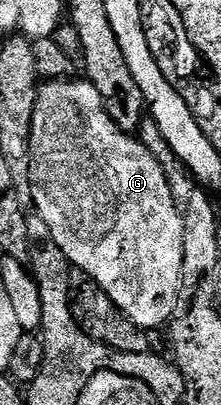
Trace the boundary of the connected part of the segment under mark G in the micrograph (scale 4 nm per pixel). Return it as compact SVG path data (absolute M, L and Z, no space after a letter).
M63 79L61 81L46 81L39 84L38 98L32 114L31 139L31 189L34 207L44 223L48 223L48 231L52 231L52 239L67 256L71 266L83 269L91 281L95 281L105 293L120 307L129 321L136 323L142 329L158 329L165 326L174 313L178 302L178 293L182 289L182 268L184 267L184 223L180 211L176 207L176 199L172 195L172 187L168 187L168 179L164 179L162 164L155 159L152 151L142 145L137 136L123 131L112 123L104 103L100 99L100 91L90 81L85 79Z

